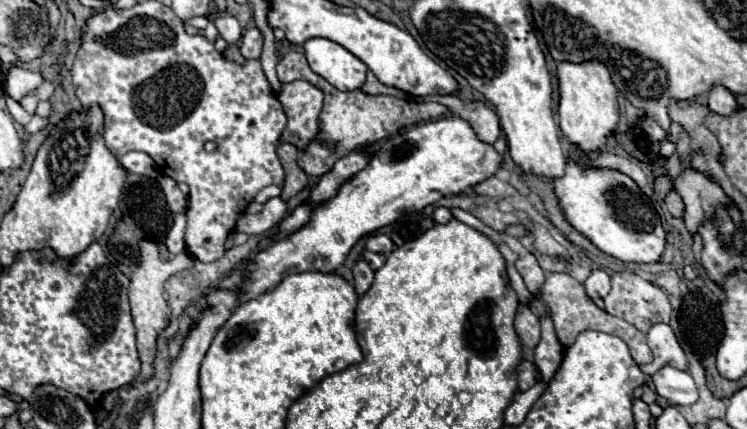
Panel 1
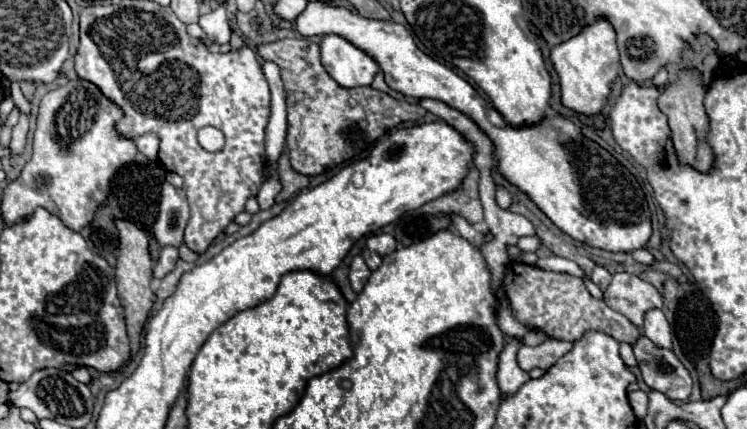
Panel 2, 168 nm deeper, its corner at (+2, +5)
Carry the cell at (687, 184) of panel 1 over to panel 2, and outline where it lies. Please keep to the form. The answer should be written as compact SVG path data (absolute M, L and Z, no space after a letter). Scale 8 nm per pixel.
M682 72L676 82L666 86L658 98L658 108L666 114L668 126L672 130L672 142L678 154L678 162L682 166L696 168L698 172L708 174L714 168L714 152L712 146L708 144L708 130L710 130L710 120L704 112L704 96L706 90L700 84L700 74L698 72Z

